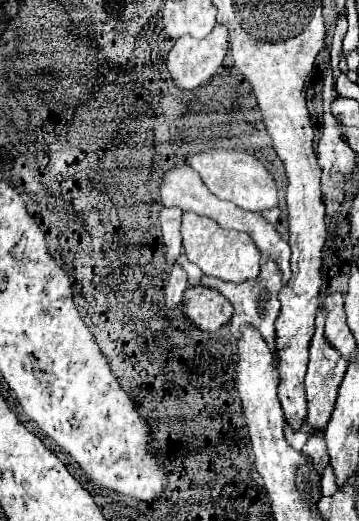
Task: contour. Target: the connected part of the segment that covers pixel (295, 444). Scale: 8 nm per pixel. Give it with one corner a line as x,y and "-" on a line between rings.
286,421
284,423
284,433
285,437
287,439
287,442
290,444
290,446
296,450
301,452
302,448
307,442
308,433
304,431
294,431
288,424
286,424

